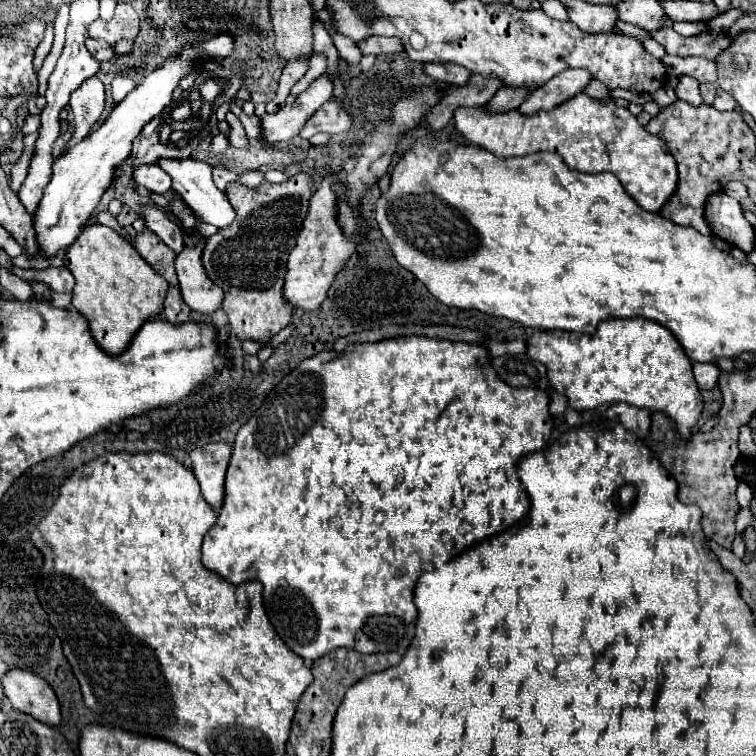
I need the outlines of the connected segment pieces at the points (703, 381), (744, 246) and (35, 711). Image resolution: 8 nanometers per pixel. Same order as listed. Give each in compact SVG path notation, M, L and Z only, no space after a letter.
M693 364L693 374L701 390L711 390L717 384L719 368L715 364Z
M715 192L707 198L705 218L715 236L733 246L739 246L743 252L751 252L755 246L753 226L745 220L739 202L729 198L725 192Z
M13 668L1 680L5 696L9 698L13 708L33 716L35 720L47 726L59 726L61 722L59 700L53 688L43 678L31 674L29 670Z

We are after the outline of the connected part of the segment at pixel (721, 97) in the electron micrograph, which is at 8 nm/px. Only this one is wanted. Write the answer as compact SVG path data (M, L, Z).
M717 90L717 98L715 98L715 102L713 102L713 106L719 110L719 112L727 112L727 110L735 110L735 106L737 106L737 102L725 92L725 90Z

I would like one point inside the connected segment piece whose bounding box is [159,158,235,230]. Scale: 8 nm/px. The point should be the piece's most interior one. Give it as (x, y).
(192, 179)

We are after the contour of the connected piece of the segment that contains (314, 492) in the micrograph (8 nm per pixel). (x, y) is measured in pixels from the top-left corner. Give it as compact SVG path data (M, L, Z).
M397 336L397 338L389 338L389 340L381 340L381 342L369 342L369 344L353 344L351 352L335 352L335 350L325 350L323 354L315 354L311 358L305 358L295 370L291 370L275 388L273 392L265 398L263 406L255 412L255 416L241 426L235 444L233 444L233 454L231 454L231 464L227 468L227 480L225 480L225 502L221 508L221 516L217 518L215 526L207 532L207 536L203 538L203 564L205 568L217 572L221 578L225 578L227 582L239 584L245 580L259 580L263 584L263 600L265 600L265 610L267 616L273 624L273 628L277 630L277 634L281 636L281 640L287 644L289 650L293 650L295 654L299 654L305 660L317 660L323 654L339 648L339 646L347 646L347 648L355 648L361 654L373 654L373 652L391 652L391 650L401 650L403 646L407 646L407 642L413 640L415 636L415 622L417 622L417 606L413 602L413 592L415 592L415 584L419 580L419 576L429 570L429 568L437 568L445 562L449 562L461 554L463 550L467 550L471 544L481 542L487 536L499 534L503 530L507 530L511 524L515 524L517 520L521 520L531 506L531 500L527 498L527 492L523 490L523 484L519 482L517 476L517 464L523 456L531 454L531 452L539 452L543 448L549 446L551 440L551 432L553 432L553 420L549 416L549 394L545 390L539 388L525 388L525 386L509 386L505 380L501 380L501 376L497 374L495 368L491 368L491 354L485 346L481 344L469 344L469 342L451 342L451 340L443 340L443 338L429 338L429 336Z

